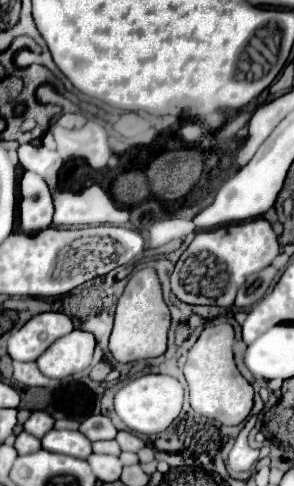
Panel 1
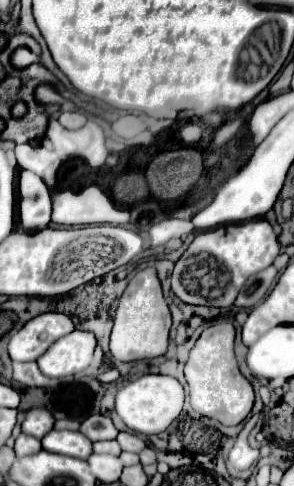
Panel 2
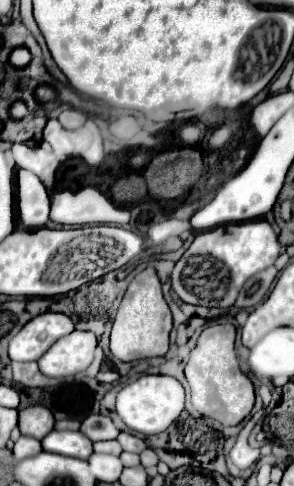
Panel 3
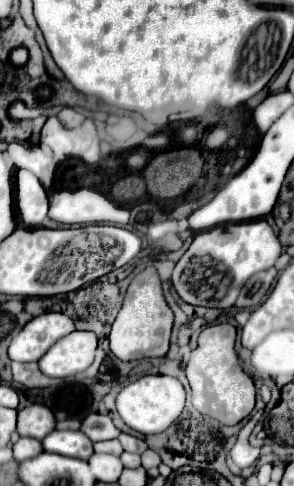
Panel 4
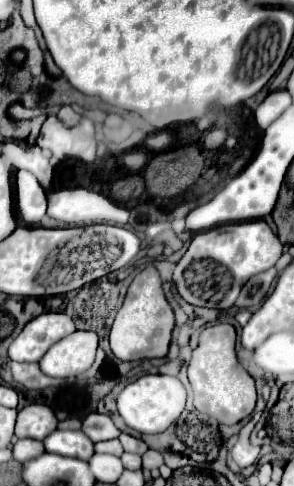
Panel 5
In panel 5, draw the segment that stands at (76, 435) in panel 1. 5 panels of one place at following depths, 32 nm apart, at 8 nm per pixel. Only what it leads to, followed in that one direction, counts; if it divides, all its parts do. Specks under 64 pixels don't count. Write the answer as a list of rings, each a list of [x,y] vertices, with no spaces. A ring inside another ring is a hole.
[[[54,430],[46,440],[44,448],[52,454],[72,456],[80,460],[88,460],[94,454],[94,444],[84,436],[82,430]]]

